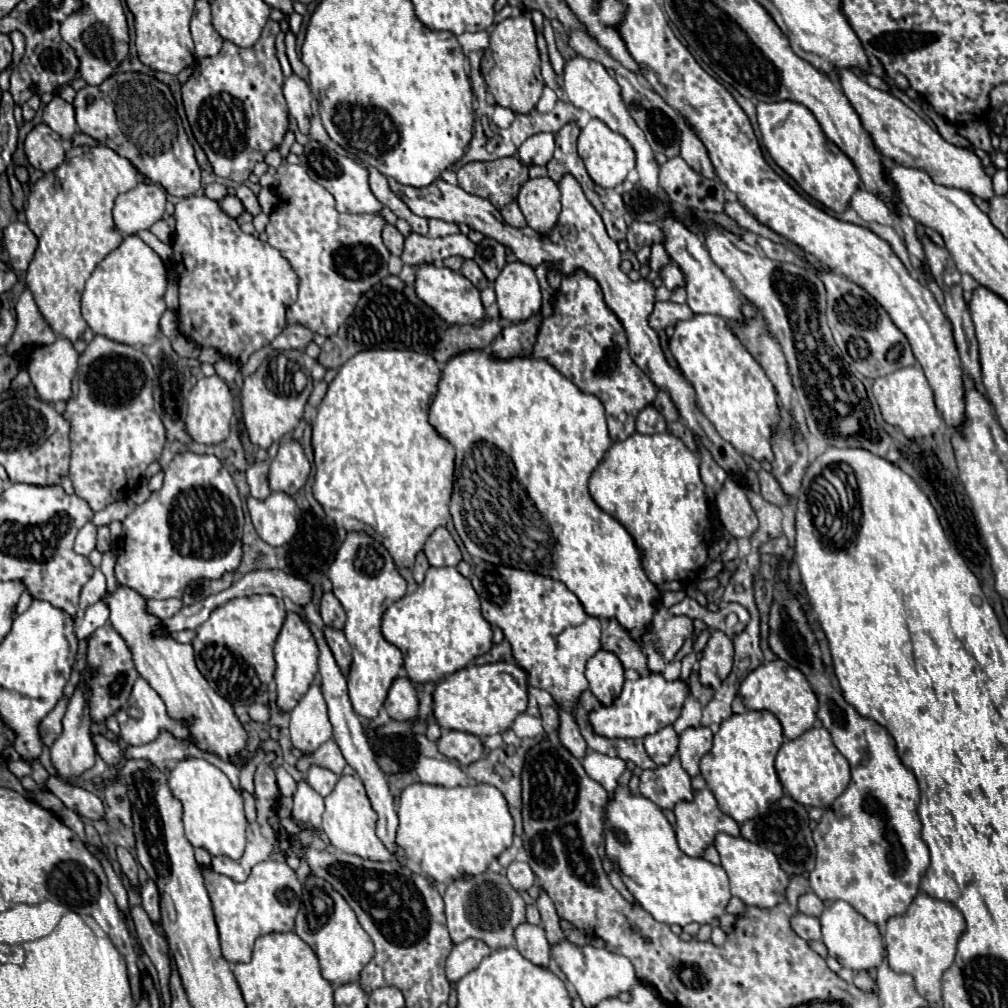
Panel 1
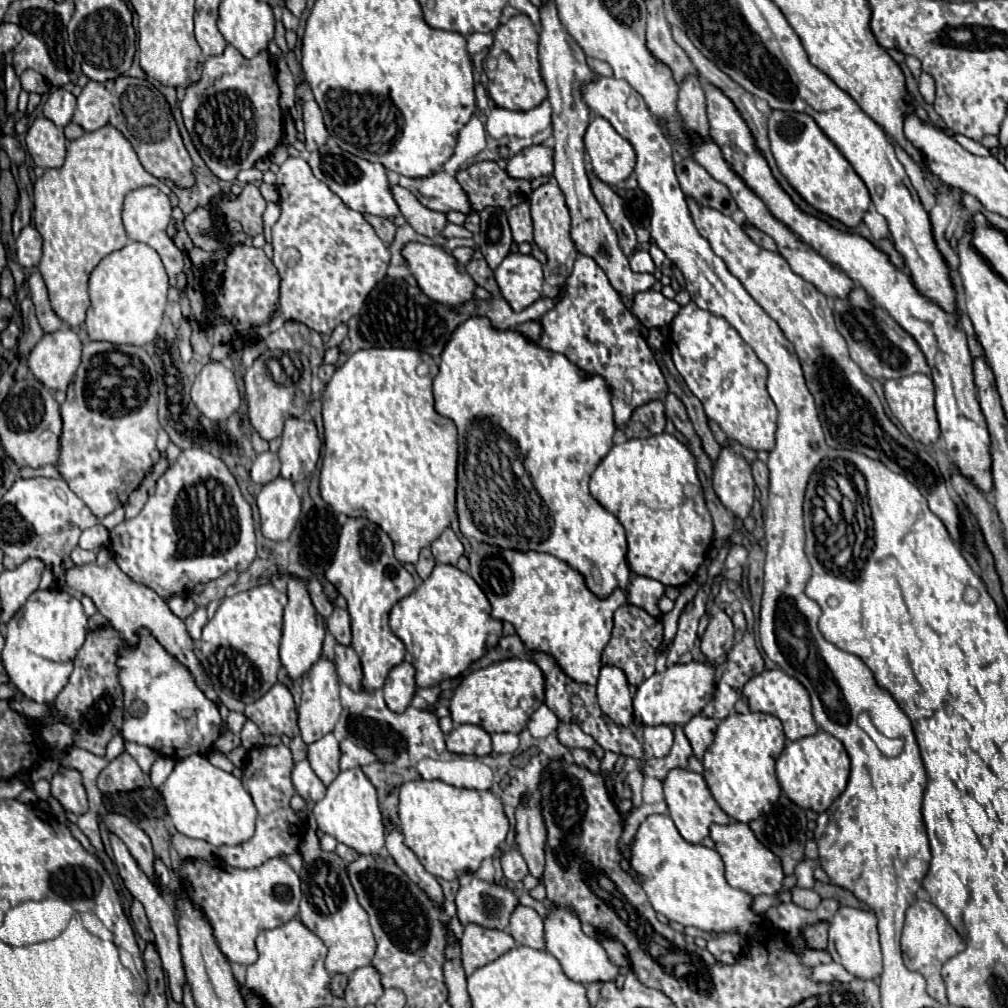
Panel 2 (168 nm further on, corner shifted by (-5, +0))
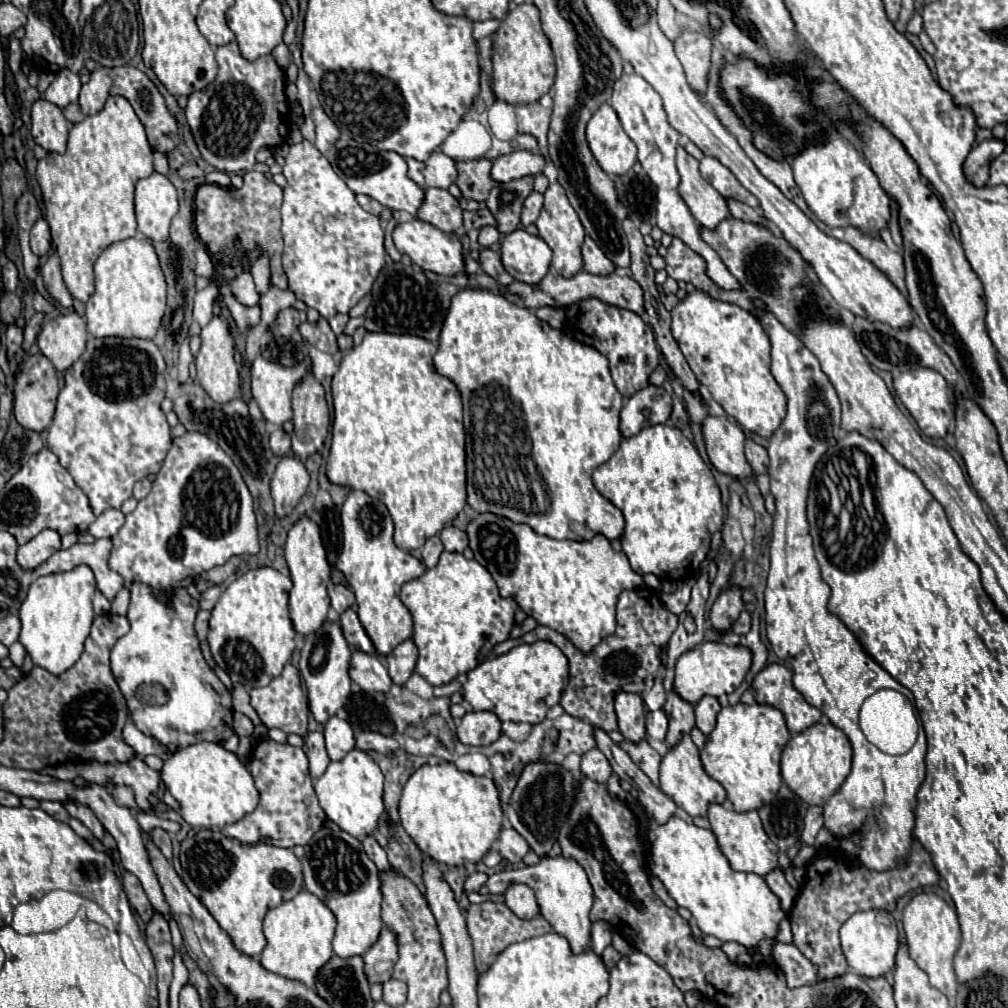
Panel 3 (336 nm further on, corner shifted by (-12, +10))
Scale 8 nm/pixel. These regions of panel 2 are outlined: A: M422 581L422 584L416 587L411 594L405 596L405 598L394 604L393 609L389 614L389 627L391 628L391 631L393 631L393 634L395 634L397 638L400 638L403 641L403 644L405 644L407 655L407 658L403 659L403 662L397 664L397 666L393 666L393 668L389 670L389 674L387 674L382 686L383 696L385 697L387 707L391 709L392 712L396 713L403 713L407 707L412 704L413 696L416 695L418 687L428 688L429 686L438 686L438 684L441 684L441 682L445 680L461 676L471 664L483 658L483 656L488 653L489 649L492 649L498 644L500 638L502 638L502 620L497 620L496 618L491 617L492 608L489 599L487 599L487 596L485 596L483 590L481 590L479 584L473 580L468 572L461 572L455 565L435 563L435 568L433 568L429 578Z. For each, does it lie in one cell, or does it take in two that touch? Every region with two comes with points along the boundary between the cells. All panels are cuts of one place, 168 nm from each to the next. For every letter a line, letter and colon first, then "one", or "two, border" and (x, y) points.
A: two, border (407, 658), (414, 667), (414, 681), (418, 686)

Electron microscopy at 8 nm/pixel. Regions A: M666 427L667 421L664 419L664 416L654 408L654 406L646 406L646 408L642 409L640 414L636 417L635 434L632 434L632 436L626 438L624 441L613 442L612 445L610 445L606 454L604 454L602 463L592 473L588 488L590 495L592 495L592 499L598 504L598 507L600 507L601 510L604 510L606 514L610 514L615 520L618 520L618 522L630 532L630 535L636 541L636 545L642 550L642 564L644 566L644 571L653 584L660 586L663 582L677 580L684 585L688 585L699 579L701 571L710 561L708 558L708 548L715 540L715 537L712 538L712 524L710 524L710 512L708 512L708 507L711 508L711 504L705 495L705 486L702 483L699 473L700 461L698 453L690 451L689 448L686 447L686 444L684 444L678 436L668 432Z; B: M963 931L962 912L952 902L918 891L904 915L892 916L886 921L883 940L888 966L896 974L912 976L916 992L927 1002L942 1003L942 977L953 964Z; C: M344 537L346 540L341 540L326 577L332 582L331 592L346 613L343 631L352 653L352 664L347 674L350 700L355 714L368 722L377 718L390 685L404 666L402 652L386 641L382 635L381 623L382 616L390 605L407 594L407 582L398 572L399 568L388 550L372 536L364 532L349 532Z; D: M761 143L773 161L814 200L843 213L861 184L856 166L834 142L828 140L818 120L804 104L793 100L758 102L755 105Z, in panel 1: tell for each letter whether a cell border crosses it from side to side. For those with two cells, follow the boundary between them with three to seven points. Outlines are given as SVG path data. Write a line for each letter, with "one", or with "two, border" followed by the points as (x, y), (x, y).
A: two, border (666, 431), (650, 434), (636, 432)
B: one
C: one
D: one

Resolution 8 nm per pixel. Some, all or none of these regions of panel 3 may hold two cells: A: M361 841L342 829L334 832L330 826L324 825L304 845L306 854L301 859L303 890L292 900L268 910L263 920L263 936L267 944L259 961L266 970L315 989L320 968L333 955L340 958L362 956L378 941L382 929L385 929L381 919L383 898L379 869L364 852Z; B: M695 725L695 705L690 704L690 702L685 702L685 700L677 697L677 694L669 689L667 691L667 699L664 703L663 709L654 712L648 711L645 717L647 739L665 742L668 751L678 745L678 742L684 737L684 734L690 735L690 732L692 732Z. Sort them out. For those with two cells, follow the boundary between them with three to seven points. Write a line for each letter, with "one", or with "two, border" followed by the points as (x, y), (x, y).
A: two, border (304, 888), (313, 893), (332, 912), (335, 918), (336, 924), (331, 942), (334, 954)
B: two, border (663, 709), (668, 723), (665, 741)

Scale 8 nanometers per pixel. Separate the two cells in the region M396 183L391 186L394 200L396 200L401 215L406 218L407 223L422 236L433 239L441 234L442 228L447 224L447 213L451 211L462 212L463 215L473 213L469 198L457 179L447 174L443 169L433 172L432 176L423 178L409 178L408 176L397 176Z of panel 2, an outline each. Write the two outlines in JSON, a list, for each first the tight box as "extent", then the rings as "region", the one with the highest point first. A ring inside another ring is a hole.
[{"extent":[396,169,473,215],"region":[[[443,169],[433,172],[432,176],[409,178],[397,176],[396,183],[413,193],[417,200],[431,210],[443,212],[462,212],[463,215],[473,213],[469,198],[457,179],[447,174]]]},{"extent":[390,183,448,239],"region":[[[393,183],[390,191],[393,193],[401,215],[407,219],[407,223],[415,232],[430,239],[441,234],[442,228],[445,228],[448,222],[443,212],[436,212],[423,206],[413,193],[397,183]]]}]

